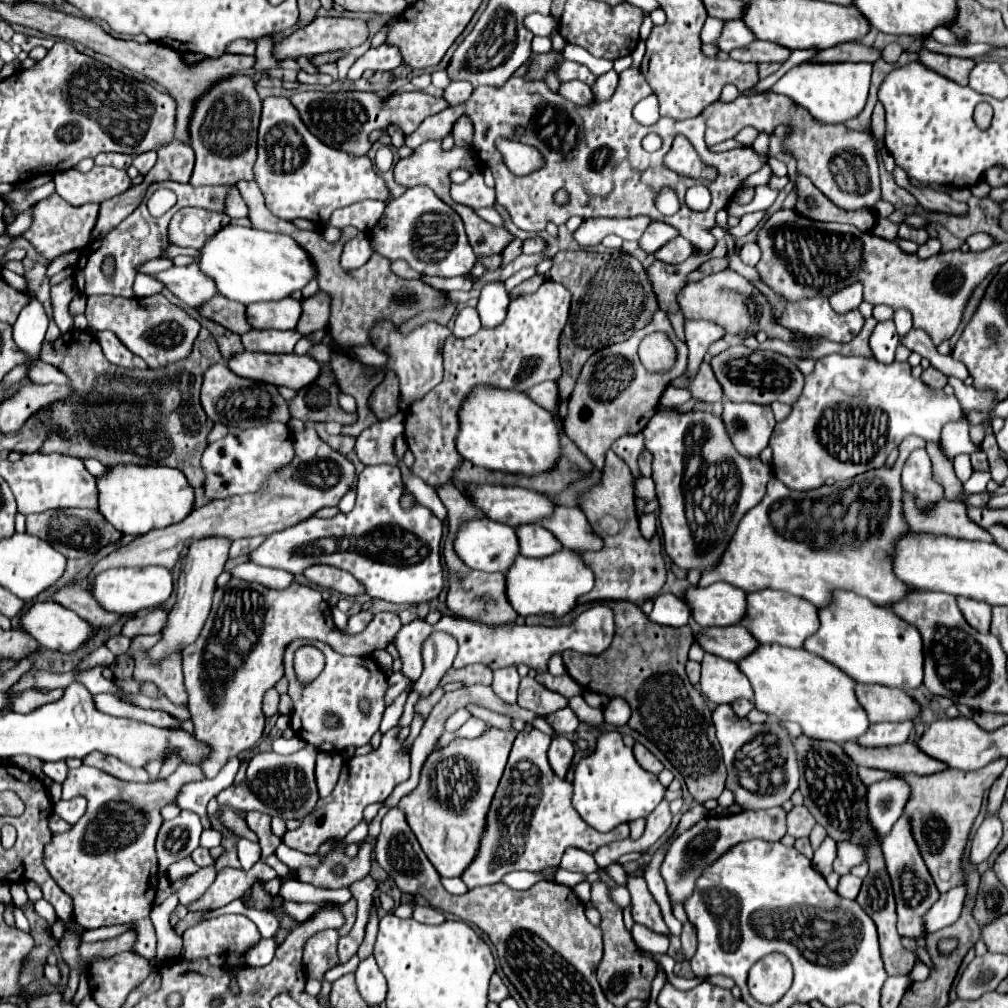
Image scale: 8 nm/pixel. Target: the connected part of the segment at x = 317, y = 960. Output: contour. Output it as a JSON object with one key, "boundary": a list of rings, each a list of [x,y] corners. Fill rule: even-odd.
{"boundary":[[[323,930],[309,938],[304,946],[302,964],[305,966],[305,974],[321,982],[322,990],[317,997],[318,1000],[328,998],[331,990],[331,984],[323,978],[323,974],[339,964],[337,940],[339,934],[335,930]]]}

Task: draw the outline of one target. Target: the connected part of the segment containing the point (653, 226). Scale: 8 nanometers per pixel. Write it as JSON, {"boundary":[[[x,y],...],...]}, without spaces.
{"boundary":[[[651,222],[645,230],[645,234],[639,238],[639,248],[643,252],[655,254],[663,244],[673,240],[675,236],[679,236],[679,232],[673,226],[665,224],[665,222]]]}

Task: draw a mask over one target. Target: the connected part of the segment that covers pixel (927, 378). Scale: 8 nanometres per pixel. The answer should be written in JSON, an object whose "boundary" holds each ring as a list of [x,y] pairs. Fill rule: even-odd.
{"boundary":[[[933,366],[923,370],[921,380],[931,388],[945,388],[945,384],[947,384],[947,376],[943,372],[939,372],[937,368],[933,368]]]}

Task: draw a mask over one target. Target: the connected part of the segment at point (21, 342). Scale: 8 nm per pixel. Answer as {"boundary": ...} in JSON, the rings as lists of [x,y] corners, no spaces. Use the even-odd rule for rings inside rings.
{"boundary":[[[25,288],[23,294],[29,296],[29,302],[21,310],[17,322],[13,324],[13,338],[17,346],[27,352],[31,358],[39,358],[41,342],[45,340],[49,316],[45,314],[43,304],[35,298],[35,292]]]}

